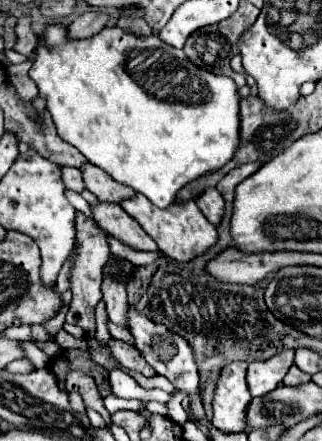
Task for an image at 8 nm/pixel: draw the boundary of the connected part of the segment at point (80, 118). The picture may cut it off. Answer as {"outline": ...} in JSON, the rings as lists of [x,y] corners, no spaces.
{"outline":[[[52,24],[46,28],[44,40],[46,40],[46,44],[38,46],[34,64],[30,68],[30,78],[36,82],[40,96],[46,98],[46,108],[54,118],[60,138],[66,140],[68,144],[72,144],[74,148],[78,148],[90,164],[102,168],[116,182],[130,186],[134,192],[144,194],[158,208],[168,208],[176,200],[176,194],[180,188],[184,188],[186,184],[194,182],[200,176],[220,170],[228,160],[234,158],[238,144],[240,144],[240,110],[238,110],[238,88],[232,78],[198,68],[196,64],[192,64],[188,60],[188,56],[182,50],[176,50],[176,48],[164,44],[162,40],[158,40],[158,36],[136,36],[136,34],[128,34],[126,30],[122,30],[118,26],[106,26],[98,34],[84,38],[84,40],[66,40],[64,26]]]}

